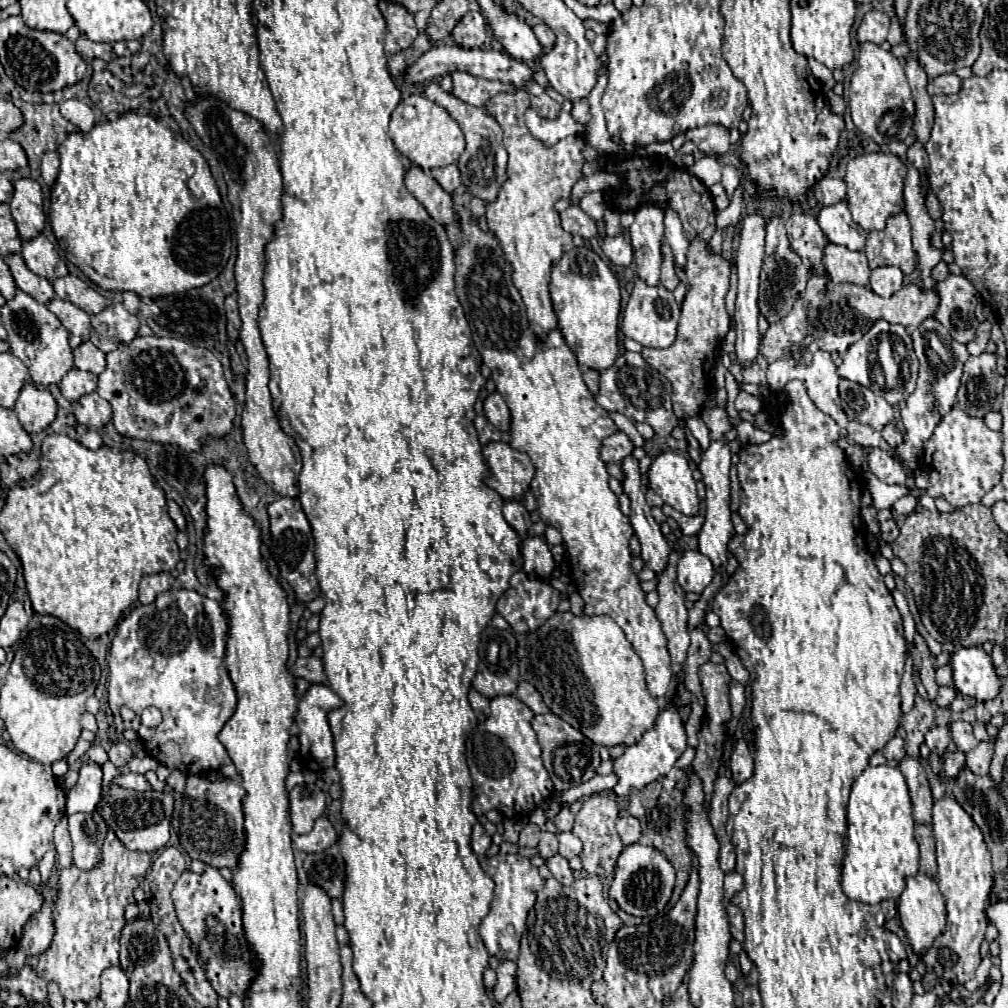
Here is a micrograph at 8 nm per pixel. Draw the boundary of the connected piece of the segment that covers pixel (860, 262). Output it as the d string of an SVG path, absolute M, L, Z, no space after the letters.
M832 242L824 248L824 266L834 282L848 284L868 284L870 268L864 252L852 252L846 246L836 246Z

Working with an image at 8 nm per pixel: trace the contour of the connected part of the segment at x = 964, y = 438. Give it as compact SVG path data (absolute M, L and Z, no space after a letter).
M958 406L942 416L932 438L924 442L924 452L930 452L930 464L926 466L930 486L926 488L926 494L934 500L944 498L956 508L978 504L982 496L1000 482L1004 464L1002 434L992 432L982 418L968 416Z

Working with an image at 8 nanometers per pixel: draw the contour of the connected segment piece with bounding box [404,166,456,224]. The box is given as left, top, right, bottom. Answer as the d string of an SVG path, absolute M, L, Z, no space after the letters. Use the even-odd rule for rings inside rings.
M410 166L410 168L406 168L406 178L404 178L404 182L406 182L408 192L428 210L428 214L430 214L436 222L440 222L440 224L456 222L450 194L444 192L434 178L426 176L420 166Z

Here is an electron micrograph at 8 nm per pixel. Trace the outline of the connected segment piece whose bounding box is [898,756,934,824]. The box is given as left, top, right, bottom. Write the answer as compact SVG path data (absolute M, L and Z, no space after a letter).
M906 756L900 762L900 772L906 778L908 790L910 790L910 798L912 798L912 812L914 812L914 820L922 822L922 824L930 824L932 822L932 794L930 794L930 784L926 778L926 770L920 762L920 758L912 758Z

